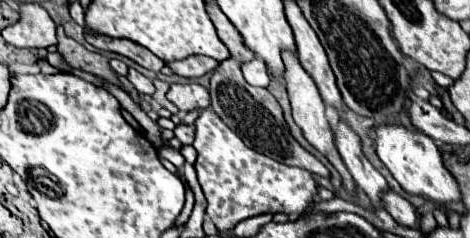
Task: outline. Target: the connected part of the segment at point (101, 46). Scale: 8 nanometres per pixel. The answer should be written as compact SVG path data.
M86 34L86 40L98 50L114 52L114 54L134 60L136 64L140 64L146 70L160 72L164 68L164 62L158 56L154 56L150 50L146 50L144 46L140 46L132 40L118 40L118 38L108 38L108 36L100 36L100 34Z

